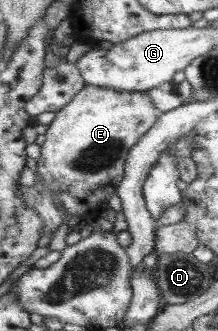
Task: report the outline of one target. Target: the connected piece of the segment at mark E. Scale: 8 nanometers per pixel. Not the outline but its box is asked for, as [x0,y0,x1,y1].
[21,84,161,236]

